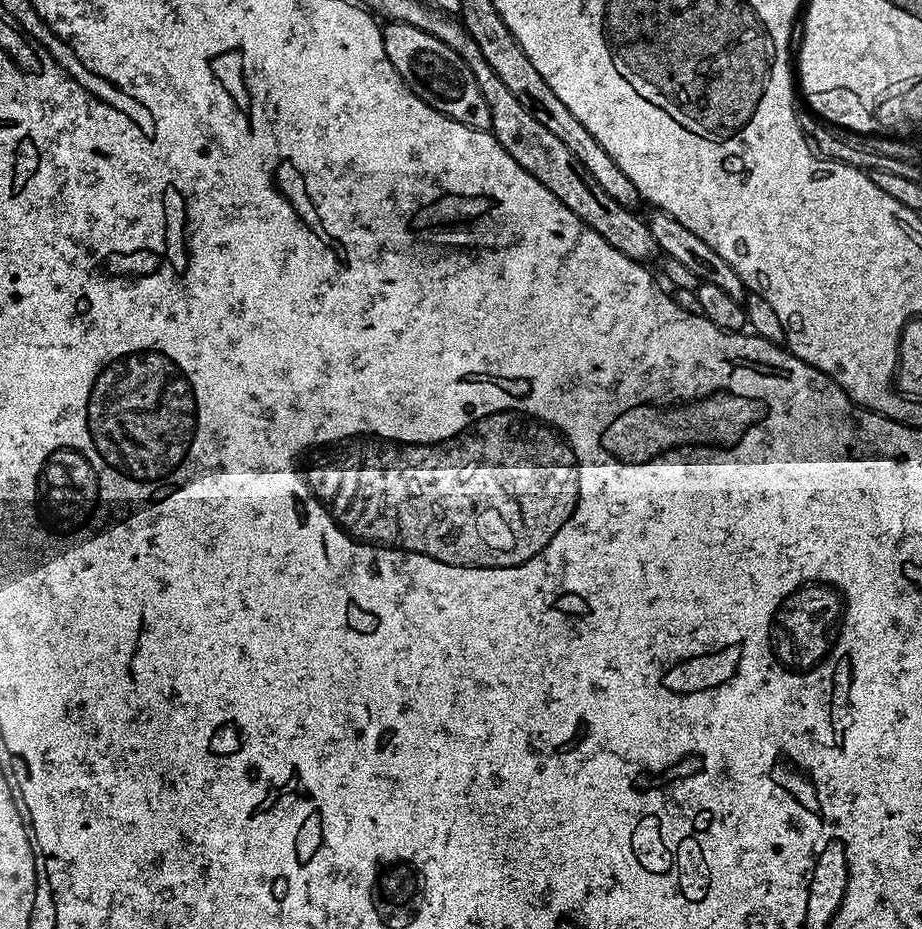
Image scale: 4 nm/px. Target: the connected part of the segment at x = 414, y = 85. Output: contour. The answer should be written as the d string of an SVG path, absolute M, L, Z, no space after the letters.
M385 23L382 28L382 42L386 46L386 58L398 70L406 86L426 106L446 114L454 122L462 122L462 126L470 126L483 132L491 129L490 110L486 106L486 98L482 98L482 90L478 90L478 82L474 82L474 74L470 74L470 66L450 46L443 44L428 32L418 30L409 24Z

